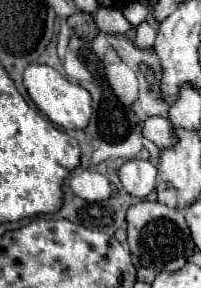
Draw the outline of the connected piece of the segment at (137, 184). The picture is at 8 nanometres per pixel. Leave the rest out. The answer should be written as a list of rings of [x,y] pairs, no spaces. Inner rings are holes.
[[[130,159],[120,167],[118,177],[130,195],[142,199],[156,187],[158,171],[156,165],[146,159]]]

